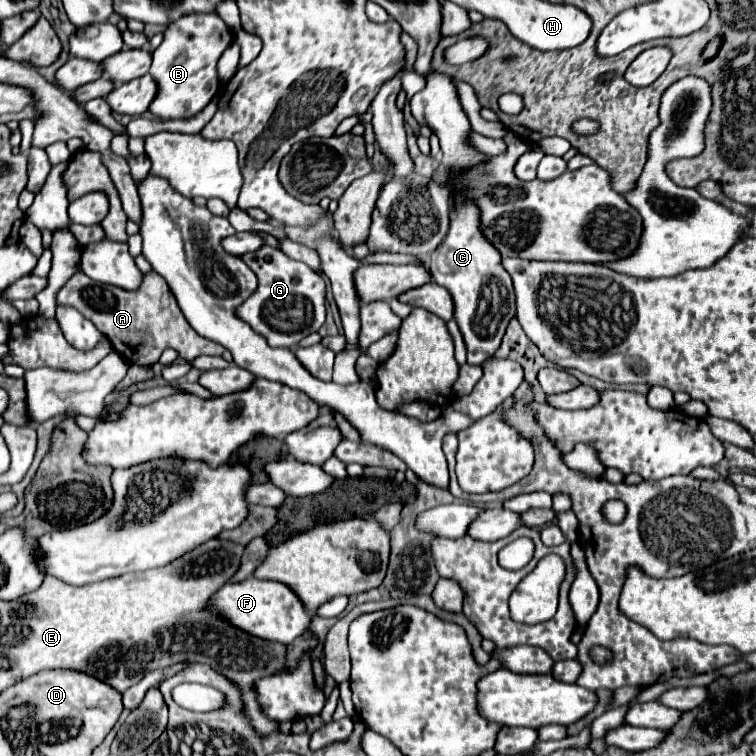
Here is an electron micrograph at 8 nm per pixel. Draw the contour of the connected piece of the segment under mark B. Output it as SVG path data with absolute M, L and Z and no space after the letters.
M190 13L190 15L182 15L178 21L172 21L164 31L164 41L152 53L154 61L150 67L150 75L158 83L158 95L152 101L150 111L160 119L168 119L168 117L170 119L184 119L184 117L192 117L198 111L202 111L218 91L216 63L218 63L220 55L224 53L224 49L232 45L232 41L234 41L234 33L220 19L218 13Z

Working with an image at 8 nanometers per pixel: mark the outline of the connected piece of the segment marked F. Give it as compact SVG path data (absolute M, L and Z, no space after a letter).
M250 577L242 583L224 585L212 597L210 607L212 611L224 615L224 619L228 619L234 627L240 627L242 631L248 631L250 635L256 635L260 639L272 639L280 643L292 643L308 629L312 621L312 613L304 607L300 597L288 585L256 577Z

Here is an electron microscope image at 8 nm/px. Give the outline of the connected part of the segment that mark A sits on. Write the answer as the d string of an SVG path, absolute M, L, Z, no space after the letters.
M76 271L76 275L72 275L68 283L60 289L58 303L76 307L86 319L90 319L98 327L100 333L104 333L112 341L114 349L132 363L154 365L160 359L162 351L168 347L176 349L184 361L194 361L200 355L222 355L224 353L224 347L198 335L190 327L170 287L156 271L144 273L142 285L138 287L138 291L126 291L120 287L112 287L112 285L98 285L90 277L86 277L82 271Z

